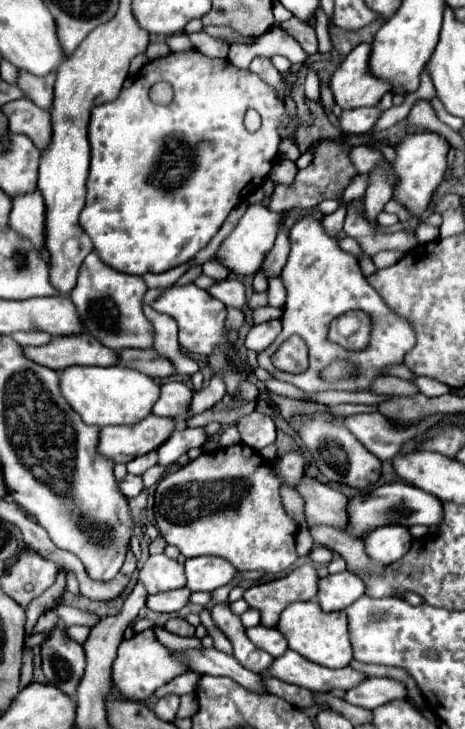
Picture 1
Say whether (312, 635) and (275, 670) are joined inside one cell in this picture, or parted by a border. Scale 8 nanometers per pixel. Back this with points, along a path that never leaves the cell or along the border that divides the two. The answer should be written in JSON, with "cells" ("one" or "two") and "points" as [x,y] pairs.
{"cells":"two","points":[[289,648],[302,655],[302,657],[330,669],[341,669],[349,666]]}

